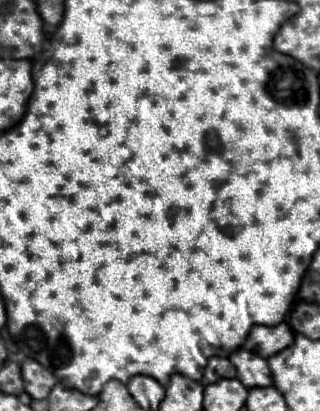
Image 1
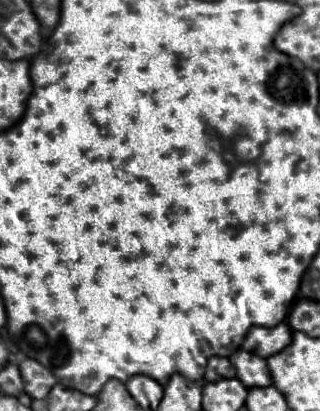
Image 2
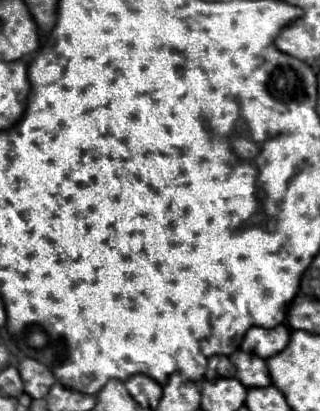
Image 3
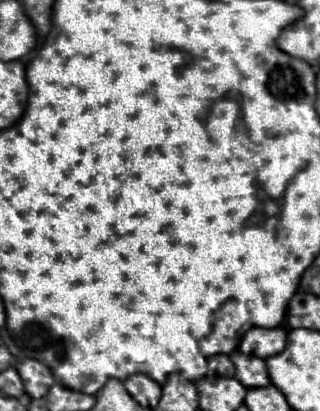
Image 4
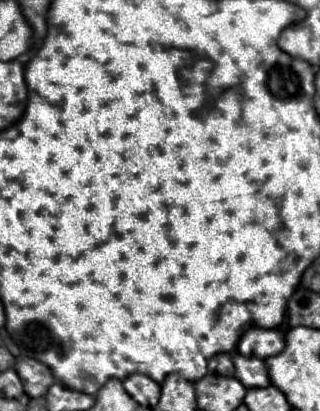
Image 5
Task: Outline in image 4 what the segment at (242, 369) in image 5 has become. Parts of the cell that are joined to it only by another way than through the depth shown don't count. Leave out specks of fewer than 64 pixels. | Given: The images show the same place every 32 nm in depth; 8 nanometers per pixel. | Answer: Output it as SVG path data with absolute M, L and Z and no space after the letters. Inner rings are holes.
M232 352L230 360L236 366L236 380L240 380L246 388L258 388L258 386L268 386L268 370L266 362L258 356L244 356L242 352Z

